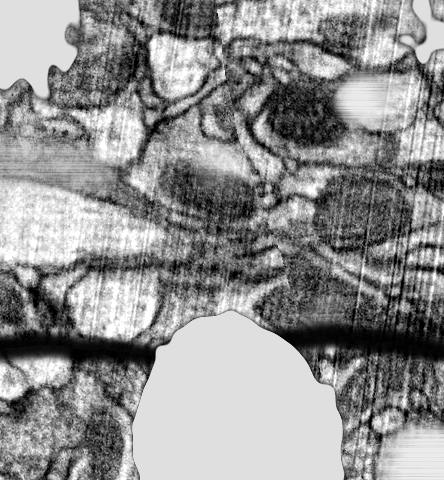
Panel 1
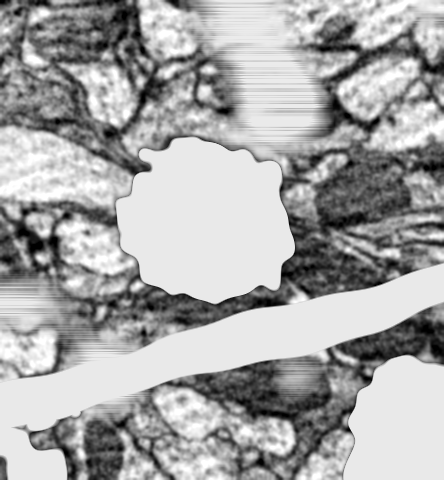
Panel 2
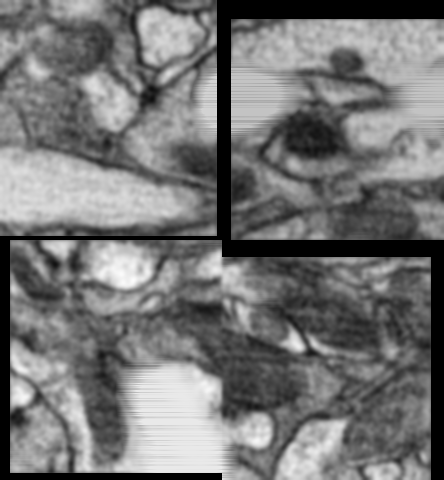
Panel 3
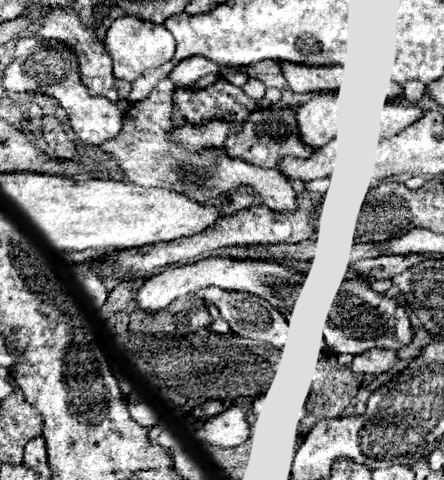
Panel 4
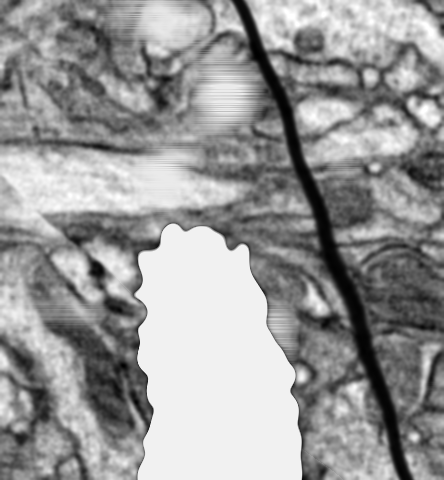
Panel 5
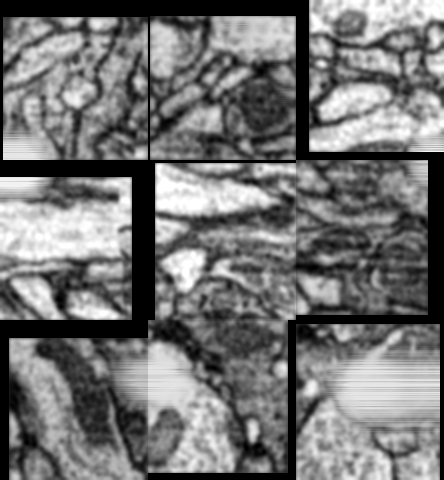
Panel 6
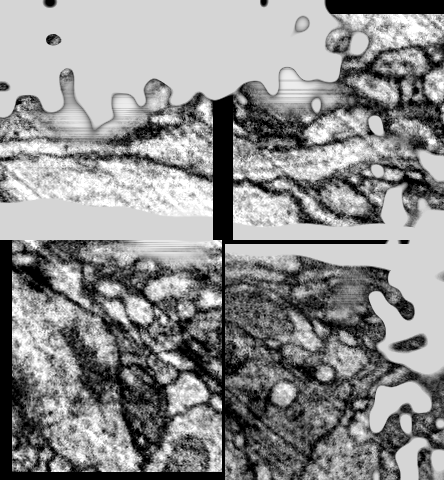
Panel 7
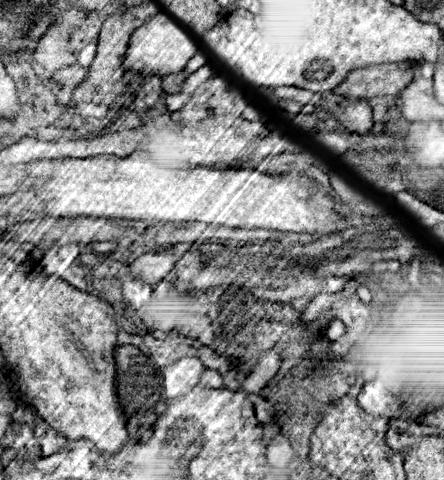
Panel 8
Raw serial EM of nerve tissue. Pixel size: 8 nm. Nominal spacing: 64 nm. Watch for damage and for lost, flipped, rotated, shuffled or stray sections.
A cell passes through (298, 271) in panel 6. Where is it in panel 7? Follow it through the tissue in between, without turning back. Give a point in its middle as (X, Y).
(347, 337)

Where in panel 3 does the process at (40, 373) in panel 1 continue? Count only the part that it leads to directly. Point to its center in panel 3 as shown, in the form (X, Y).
(27, 363)

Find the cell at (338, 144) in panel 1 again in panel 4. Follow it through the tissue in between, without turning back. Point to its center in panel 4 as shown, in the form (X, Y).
(271, 135)

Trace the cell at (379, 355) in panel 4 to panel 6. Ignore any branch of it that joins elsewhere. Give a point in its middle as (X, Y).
(345, 330)

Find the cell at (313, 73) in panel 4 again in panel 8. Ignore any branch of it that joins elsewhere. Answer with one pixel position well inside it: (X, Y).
(357, 118)

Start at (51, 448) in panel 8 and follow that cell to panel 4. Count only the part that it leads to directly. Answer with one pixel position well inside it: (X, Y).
(35, 454)

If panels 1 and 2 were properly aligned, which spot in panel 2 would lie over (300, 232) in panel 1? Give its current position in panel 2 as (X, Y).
(301, 210)

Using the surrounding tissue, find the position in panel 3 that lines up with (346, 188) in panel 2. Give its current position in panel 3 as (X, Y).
(357, 216)

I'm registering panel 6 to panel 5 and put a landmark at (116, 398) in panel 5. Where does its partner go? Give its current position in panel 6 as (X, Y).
(101, 423)

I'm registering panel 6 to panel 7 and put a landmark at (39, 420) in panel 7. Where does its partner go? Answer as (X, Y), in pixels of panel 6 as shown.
(34, 435)

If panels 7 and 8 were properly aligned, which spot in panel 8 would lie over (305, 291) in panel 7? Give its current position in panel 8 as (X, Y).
(319, 246)

